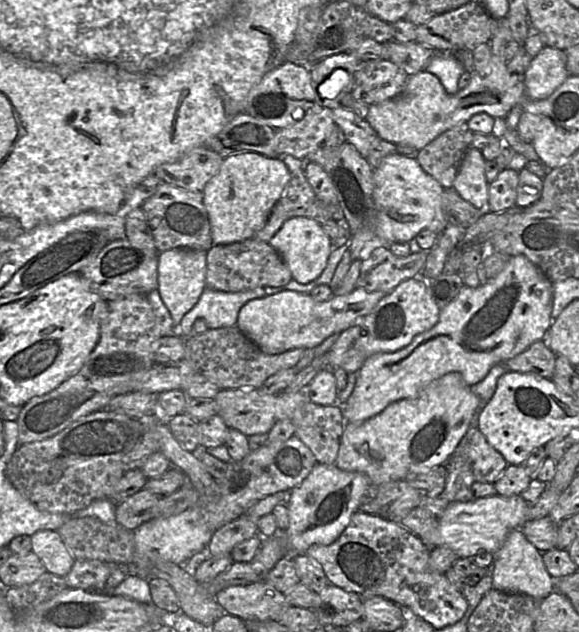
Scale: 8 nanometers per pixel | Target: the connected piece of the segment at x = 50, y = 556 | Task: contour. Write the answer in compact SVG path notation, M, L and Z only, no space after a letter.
M41 530L31 536L32 552L46 570L65 577L74 565L75 558L57 531Z

